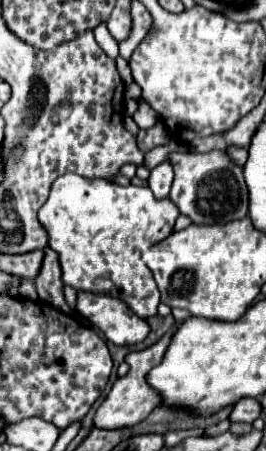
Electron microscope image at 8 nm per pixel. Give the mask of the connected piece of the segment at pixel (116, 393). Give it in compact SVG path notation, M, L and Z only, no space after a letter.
M172 331L166 333L158 343L154 343L152 347L144 349L144 351L132 351L126 355L126 363L130 365L128 375L118 377L110 389L110 393L106 395L106 399L102 401L102 405L96 409L94 415L94 427L98 429L124 429L124 427L134 427L140 421L146 419L146 415L150 415L150 411L160 403L160 397L156 395L154 389L150 389L150 385L146 383L146 375L152 367L156 367L162 361L162 355L170 343Z

